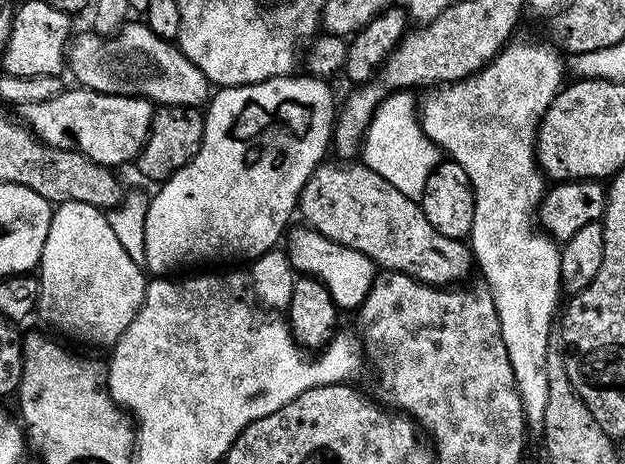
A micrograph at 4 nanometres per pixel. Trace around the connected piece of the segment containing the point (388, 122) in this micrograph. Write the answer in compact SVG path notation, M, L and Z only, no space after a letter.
M409 91L389 94L375 111L369 130L365 132L363 146L364 164L371 171L383 175L383 179L387 179L391 187L406 191L420 191L427 187L427 179L439 164L439 150L421 130L419 109L413 96Z

